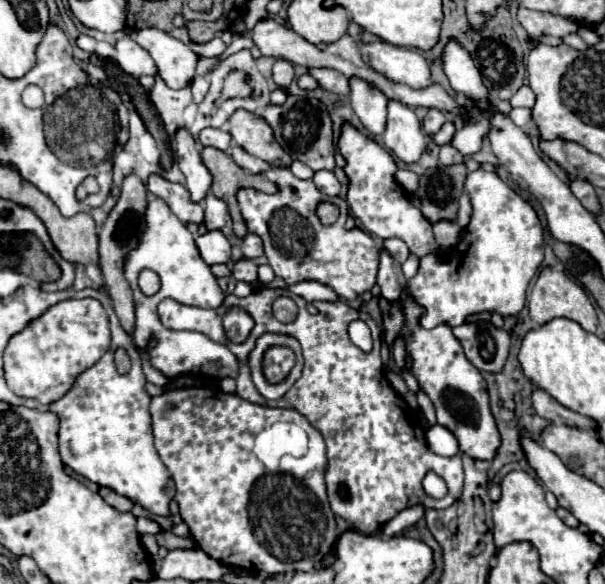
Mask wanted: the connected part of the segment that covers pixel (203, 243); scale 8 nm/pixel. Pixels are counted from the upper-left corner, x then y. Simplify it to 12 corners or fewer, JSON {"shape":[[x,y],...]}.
{"shape":[[222,231],[196,239],[208,265],[230,261],[230,243]]}

